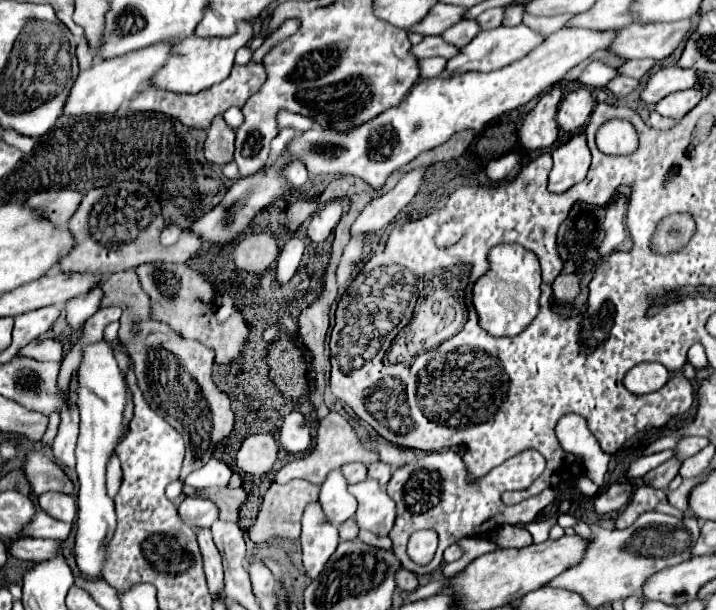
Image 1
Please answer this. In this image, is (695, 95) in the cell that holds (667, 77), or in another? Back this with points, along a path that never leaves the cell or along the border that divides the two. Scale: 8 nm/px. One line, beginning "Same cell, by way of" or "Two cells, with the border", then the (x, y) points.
Two cells, with the border (654, 107), (660, 100), (662, 100), (662, 98), (669, 96), (670, 94), (672, 94), (672, 92), (689, 90), (696, 86), (700, 86)

